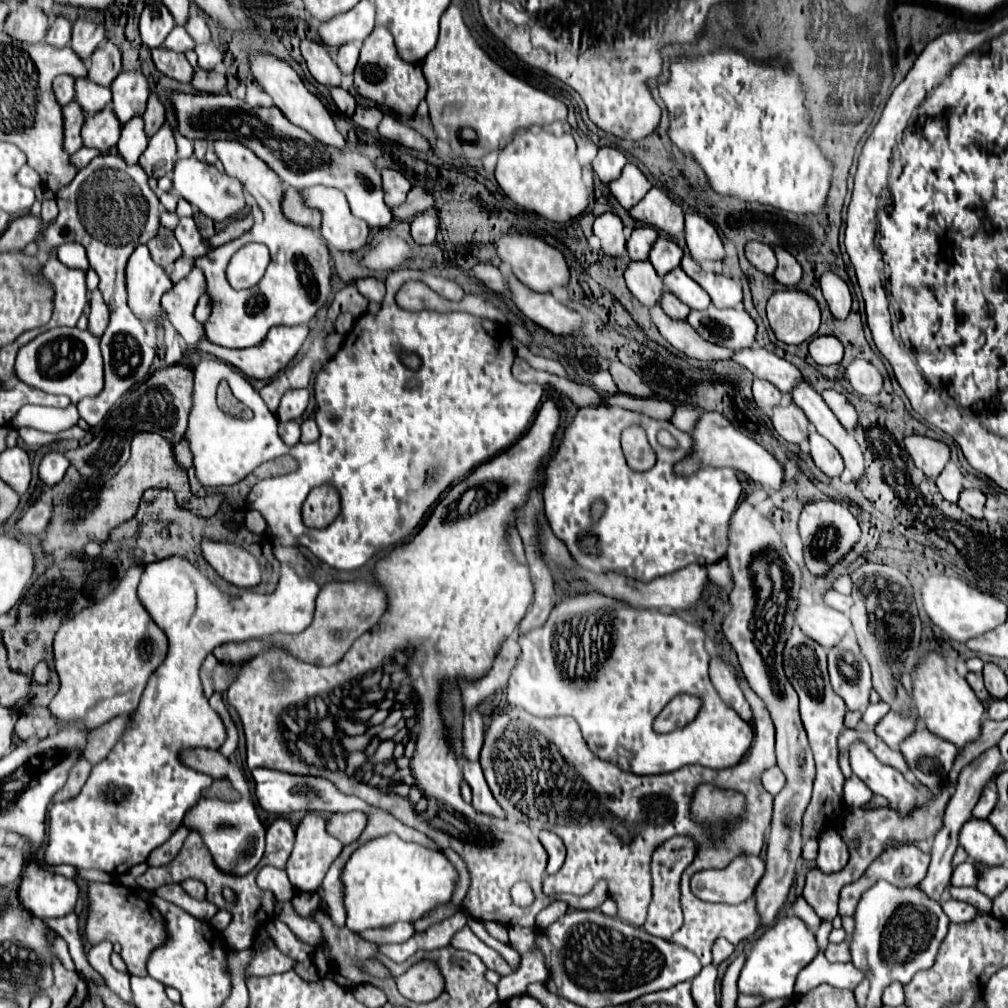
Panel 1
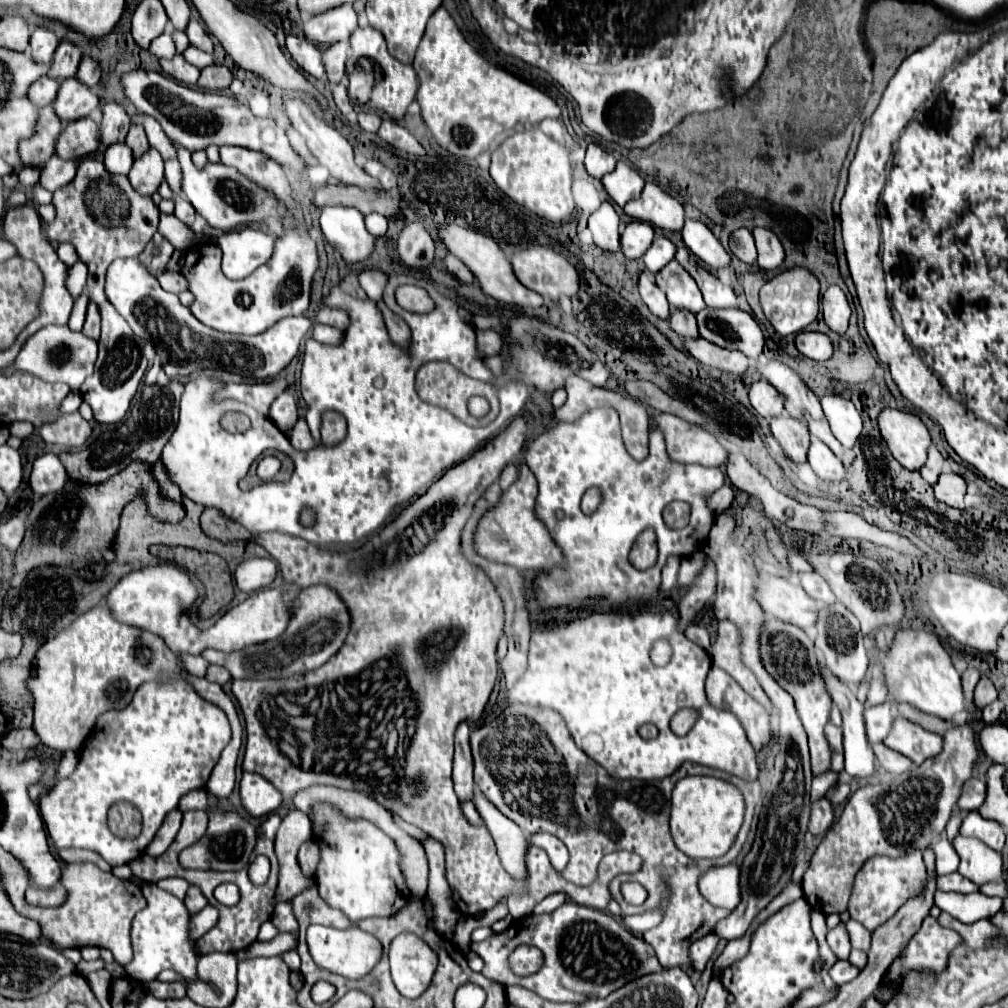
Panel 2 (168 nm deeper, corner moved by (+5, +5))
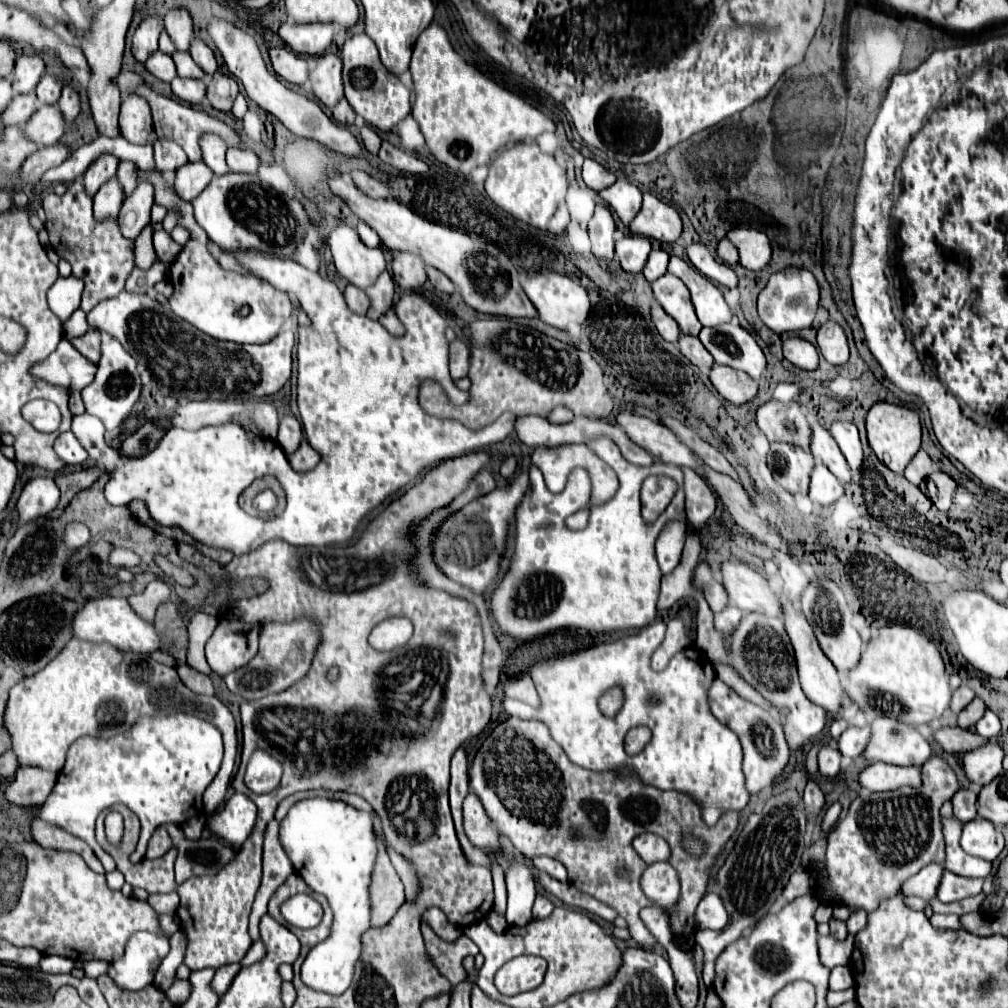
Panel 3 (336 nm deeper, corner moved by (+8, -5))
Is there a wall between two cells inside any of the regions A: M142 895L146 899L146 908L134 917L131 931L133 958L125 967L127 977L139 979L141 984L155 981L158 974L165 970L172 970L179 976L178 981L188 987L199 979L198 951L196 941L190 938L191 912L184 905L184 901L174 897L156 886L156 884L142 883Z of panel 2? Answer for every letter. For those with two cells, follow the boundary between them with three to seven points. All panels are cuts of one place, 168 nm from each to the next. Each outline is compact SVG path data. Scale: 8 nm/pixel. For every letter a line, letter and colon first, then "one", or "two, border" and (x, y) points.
A: one

